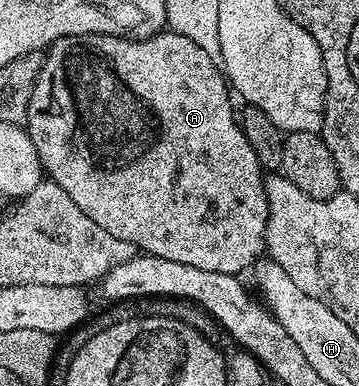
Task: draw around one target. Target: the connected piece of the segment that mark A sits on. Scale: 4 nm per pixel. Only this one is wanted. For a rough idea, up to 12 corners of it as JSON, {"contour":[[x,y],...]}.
{"contour":[[190,38],[48,45],[47,179],[141,253],[235,276],[268,199]]}

